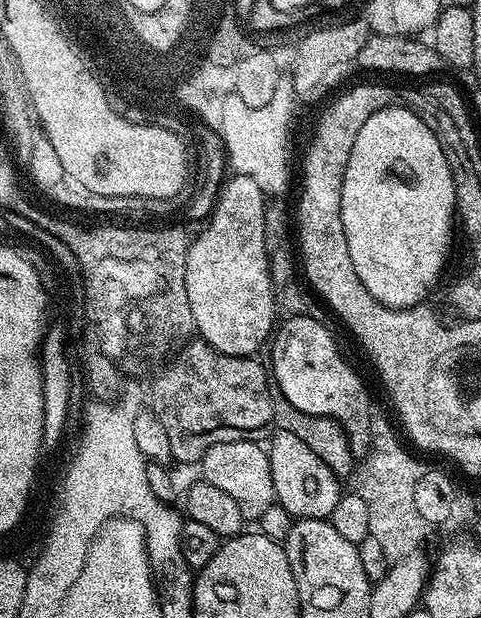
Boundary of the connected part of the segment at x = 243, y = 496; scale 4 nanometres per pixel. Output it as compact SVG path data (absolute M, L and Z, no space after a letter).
M258 442L215 443L215 447L211 447L201 457L199 468L200 476L211 483L211 487L219 487L219 491L224 491L226 495L231 495L231 499L235 499L246 522L260 522L263 511L267 511L267 507L275 503L269 455Z

